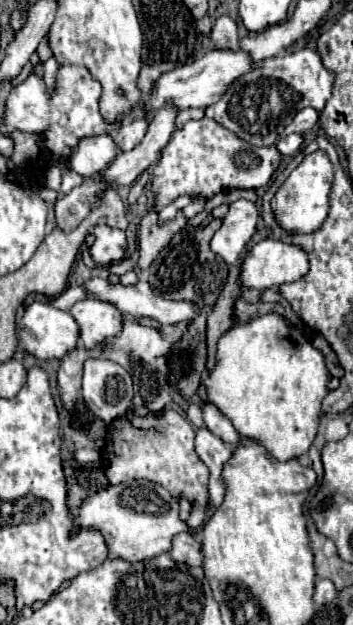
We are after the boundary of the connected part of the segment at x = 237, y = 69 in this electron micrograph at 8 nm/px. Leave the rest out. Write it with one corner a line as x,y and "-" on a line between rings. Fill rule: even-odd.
212,49
206,55
202,55
200,59
196,59
190,65
182,65
176,67
168,73
164,73
156,85
152,95
148,97
148,107
146,113
152,113
156,109
160,109
166,101
172,101
180,111
188,109
188,107
202,107
206,109
208,105
216,103
216,99
220,99
220,95
224,95
224,91
240,77
246,75
248,71
254,71
254,61
252,57
238,49
238,51
220,51
220,49

